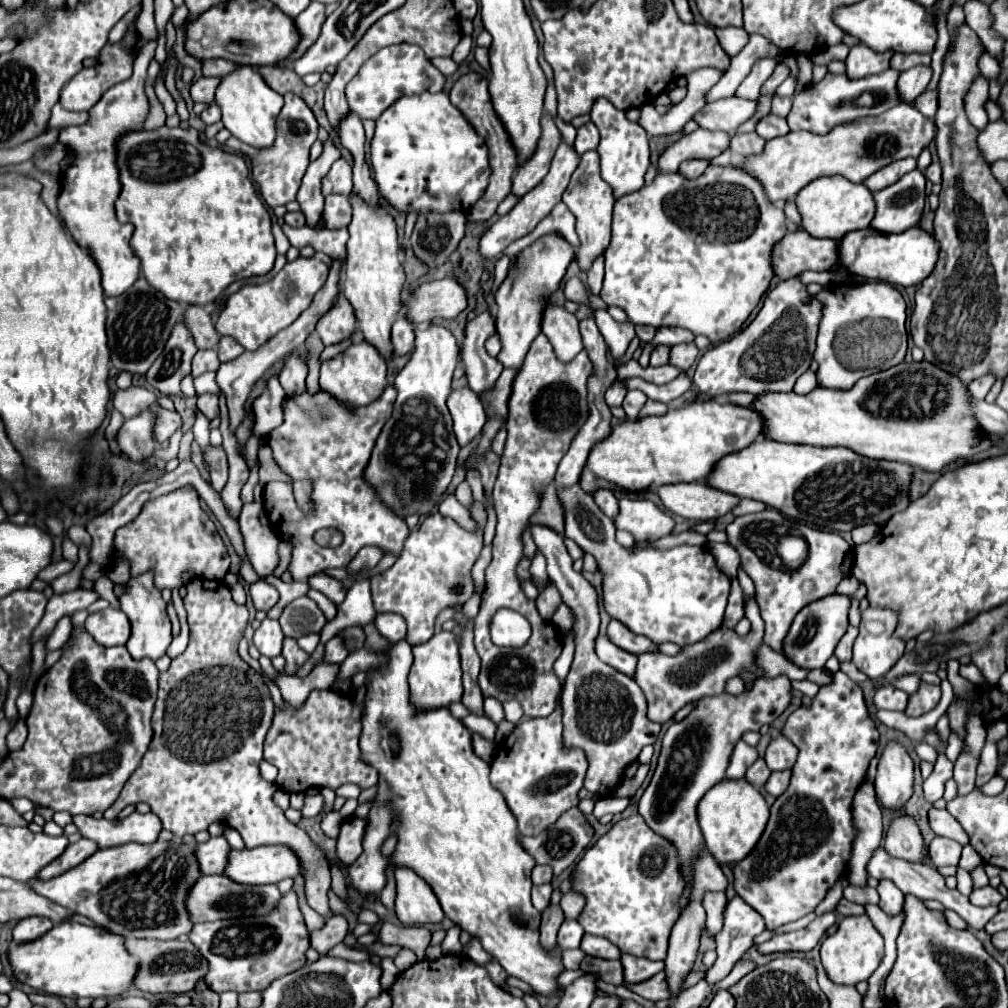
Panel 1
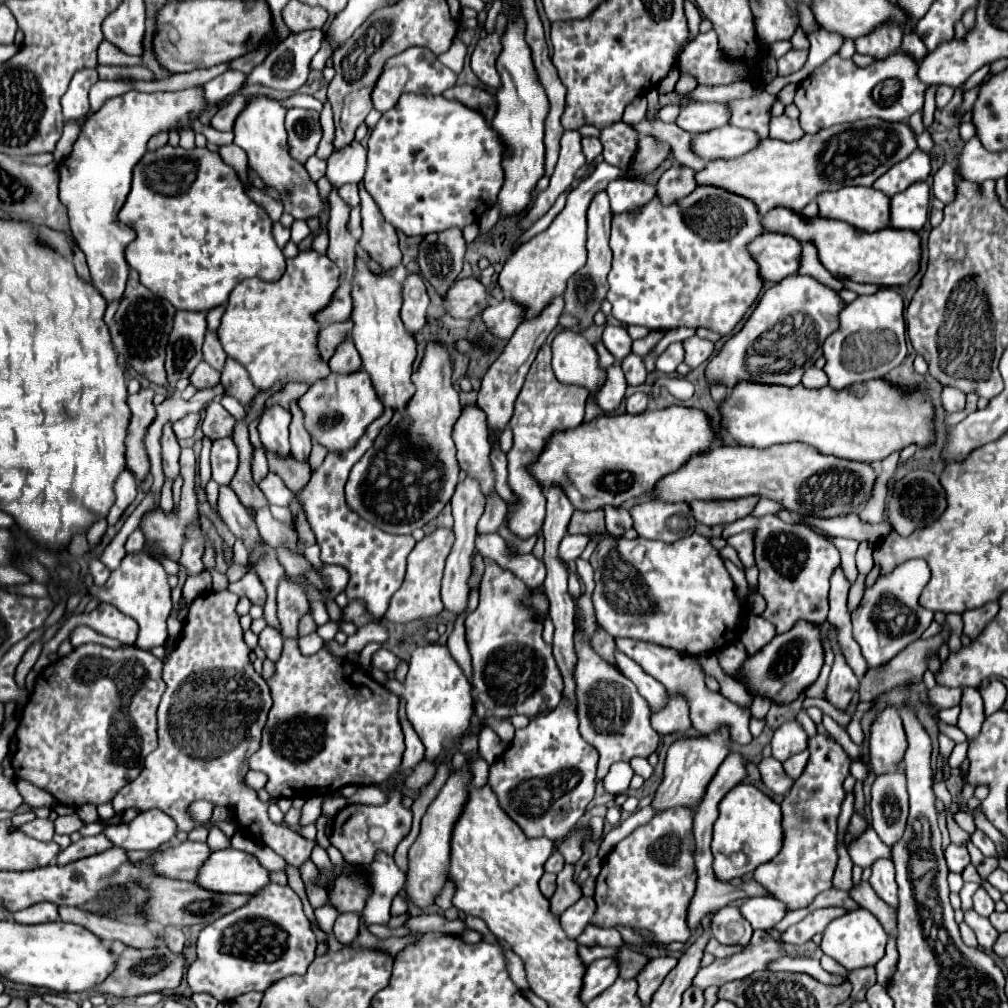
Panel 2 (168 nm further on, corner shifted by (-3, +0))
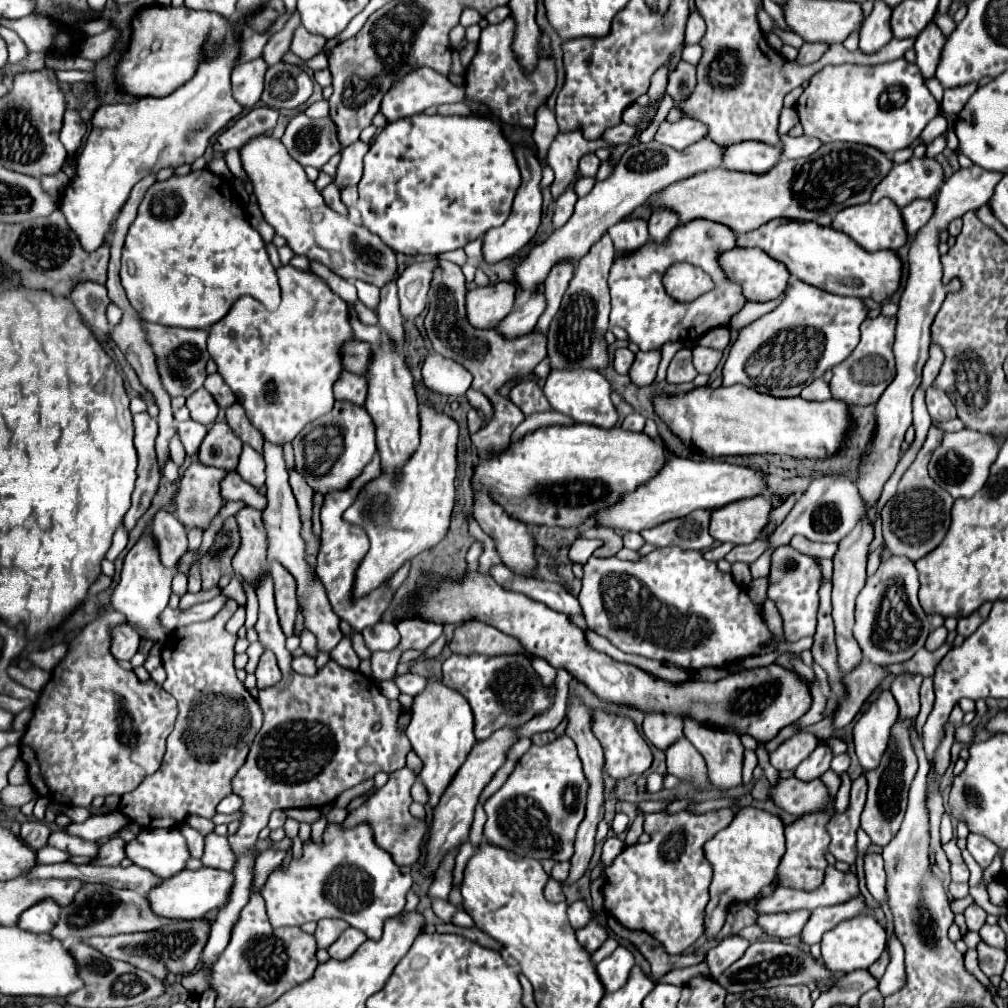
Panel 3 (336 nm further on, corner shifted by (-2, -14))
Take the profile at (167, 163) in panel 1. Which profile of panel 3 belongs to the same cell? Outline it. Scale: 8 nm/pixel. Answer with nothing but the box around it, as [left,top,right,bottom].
[121,170,281,328]

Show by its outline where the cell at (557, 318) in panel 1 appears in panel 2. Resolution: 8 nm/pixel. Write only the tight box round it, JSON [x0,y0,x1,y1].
[552,330,606,392]

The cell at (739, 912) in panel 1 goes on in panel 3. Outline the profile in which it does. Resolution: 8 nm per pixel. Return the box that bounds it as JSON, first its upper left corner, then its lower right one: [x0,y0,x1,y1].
[757,910,811,938]

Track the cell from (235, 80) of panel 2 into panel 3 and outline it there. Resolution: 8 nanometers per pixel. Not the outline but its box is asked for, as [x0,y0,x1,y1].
[231,58,267,108]

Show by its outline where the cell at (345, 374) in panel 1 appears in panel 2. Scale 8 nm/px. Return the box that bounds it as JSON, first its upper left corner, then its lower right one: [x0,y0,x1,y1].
[300,368,384,450]

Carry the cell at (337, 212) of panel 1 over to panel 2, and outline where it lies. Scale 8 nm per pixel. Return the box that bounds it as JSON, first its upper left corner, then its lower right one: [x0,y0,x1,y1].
[338,184,360,208]

